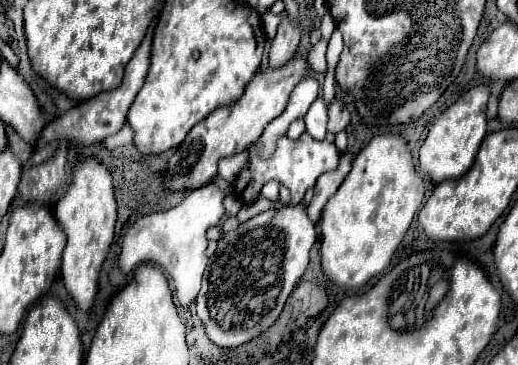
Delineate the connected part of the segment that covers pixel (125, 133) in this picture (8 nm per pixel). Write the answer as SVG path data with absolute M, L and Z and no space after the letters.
M125 124L117 134L113 134L113 136L109 136L109 138L105 138L105 148L109 148L109 150L113 150L113 148L119 148L119 146L127 146L127 144L133 144L133 130Z

